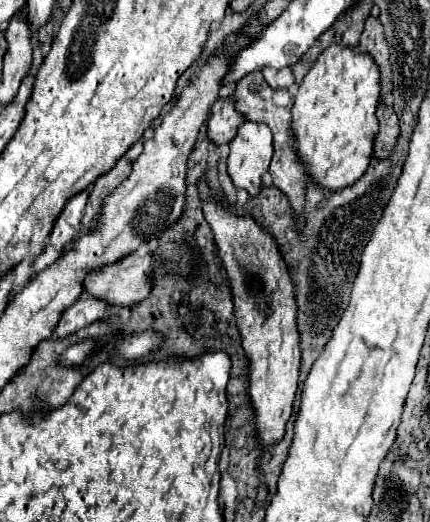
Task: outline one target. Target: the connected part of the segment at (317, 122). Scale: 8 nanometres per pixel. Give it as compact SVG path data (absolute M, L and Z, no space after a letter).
M340 43L324 49L302 79L292 107L296 151L322 187L330 191L342 189L366 171L378 135L376 107L380 97L380 69L372 55Z

